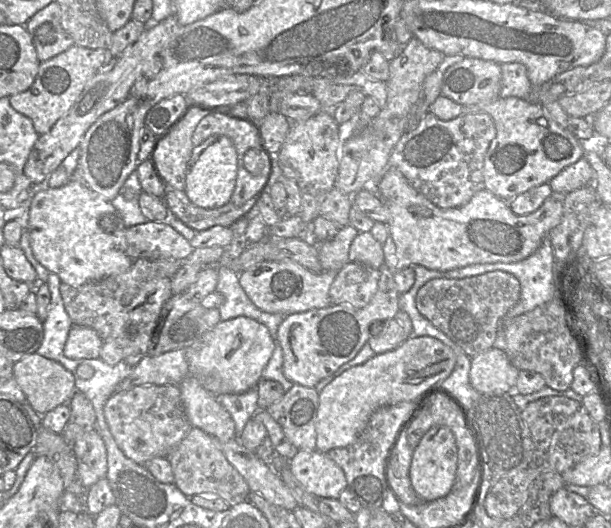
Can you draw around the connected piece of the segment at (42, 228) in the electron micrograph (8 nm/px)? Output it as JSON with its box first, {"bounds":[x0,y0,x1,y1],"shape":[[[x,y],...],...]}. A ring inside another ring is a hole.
{"bounds":[26,179,133,287],"shape":[[[70,179],[59,188],[40,186],[30,206],[26,231],[40,264],[73,287],[124,273],[133,264],[126,254],[126,226],[121,214],[80,179]]]}

